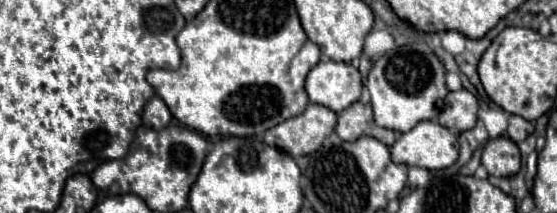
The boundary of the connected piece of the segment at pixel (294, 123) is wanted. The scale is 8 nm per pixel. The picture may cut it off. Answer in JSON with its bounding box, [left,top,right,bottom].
[264,104,336,156]

